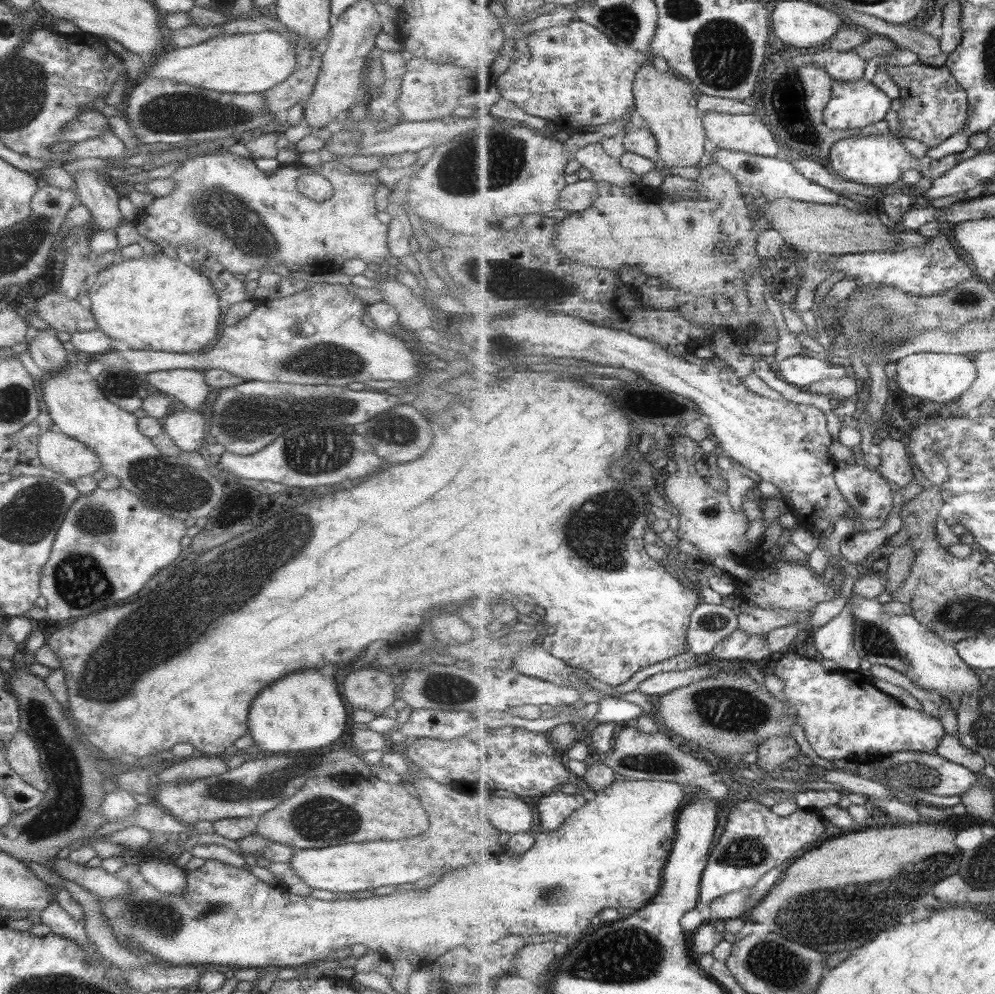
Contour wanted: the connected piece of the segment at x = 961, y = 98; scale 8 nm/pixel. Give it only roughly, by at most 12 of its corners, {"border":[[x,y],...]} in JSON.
{"border":[[945,67],[880,70],[900,89],[898,132],[927,148],[961,132],[966,88]]}

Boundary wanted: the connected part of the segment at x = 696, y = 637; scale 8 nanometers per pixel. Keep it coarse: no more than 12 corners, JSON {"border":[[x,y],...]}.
{"border":[[702,602],[688,648],[708,654],[739,628],[736,607]]}

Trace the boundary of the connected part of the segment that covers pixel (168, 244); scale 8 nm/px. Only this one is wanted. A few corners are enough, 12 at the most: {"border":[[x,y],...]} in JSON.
{"border":[[184,159],[135,228],[227,272],[390,257],[379,182],[335,160]]}

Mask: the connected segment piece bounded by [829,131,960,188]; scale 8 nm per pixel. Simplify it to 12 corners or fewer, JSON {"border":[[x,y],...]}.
{"border":[[896,132],[843,138],[829,166],[845,180],[889,186],[907,170],[935,180],[960,162],[907,152]]}

